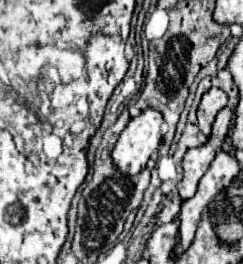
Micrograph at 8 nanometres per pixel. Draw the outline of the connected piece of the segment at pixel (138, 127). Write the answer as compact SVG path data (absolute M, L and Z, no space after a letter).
M155 109L141 111L137 117L133 117L111 151L115 169L123 175L137 175L141 169L145 169L147 161L159 149L163 139L161 125L163 117Z

